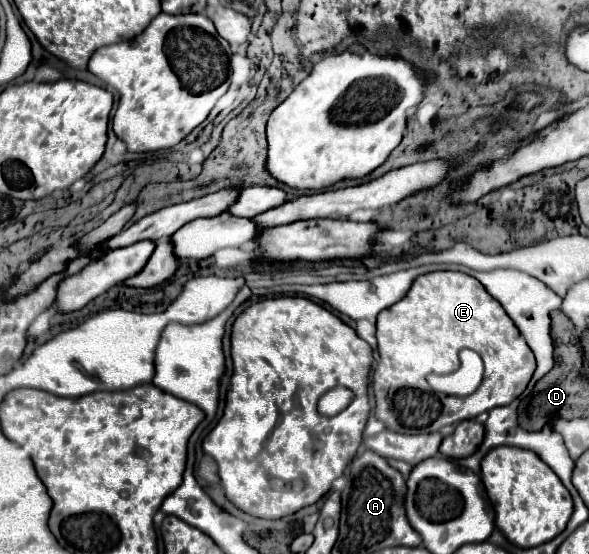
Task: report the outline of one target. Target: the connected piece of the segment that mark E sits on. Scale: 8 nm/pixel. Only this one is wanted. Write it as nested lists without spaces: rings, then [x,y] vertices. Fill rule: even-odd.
[[[430,272],[430,274],[418,276],[412,282],[408,294],[400,302],[392,304],[390,308],[378,314],[376,328],[378,328],[376,340],[378,340],[380,360],[372,374],[372,380],[374,380],[372,388],[376,398],[374,416],[382,420],[386,428],[392,432],[400,432],[400,434],[438,432],[442,426],[476,418],[478,414],[488,412],[496,406],[506,406],[524,392],[526,384],[530,382],[536,370],[536,360],[532,350],[528,348],[526,340],[522,338],[514,322],[504,312],[504,308],[484,290],[484,286],[476,278],[464,272]],[[462,348],[476,350],[484,362],[484,380],[478,386],[478,390],[464,398],[454,398],[454,396],[446,396],[430,390],[424,376],[448,374],[456,370],[460,364],[458,352]]]

